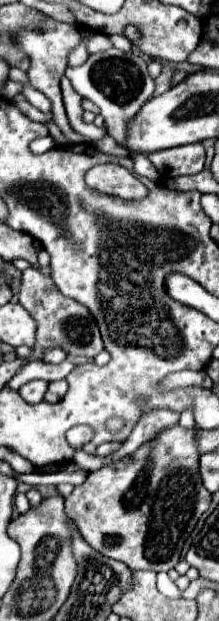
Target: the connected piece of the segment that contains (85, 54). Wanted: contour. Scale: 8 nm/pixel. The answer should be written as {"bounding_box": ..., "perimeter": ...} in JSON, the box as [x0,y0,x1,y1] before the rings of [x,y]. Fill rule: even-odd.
{"bounding_box":[68,29,90,65],"perimeter":[[[81,29],[82,39],[80,44],[70,53],[68,57],[68,65],[82,65],[89,57],[90,53],[87,50],[85,39],[90,31]]]}

